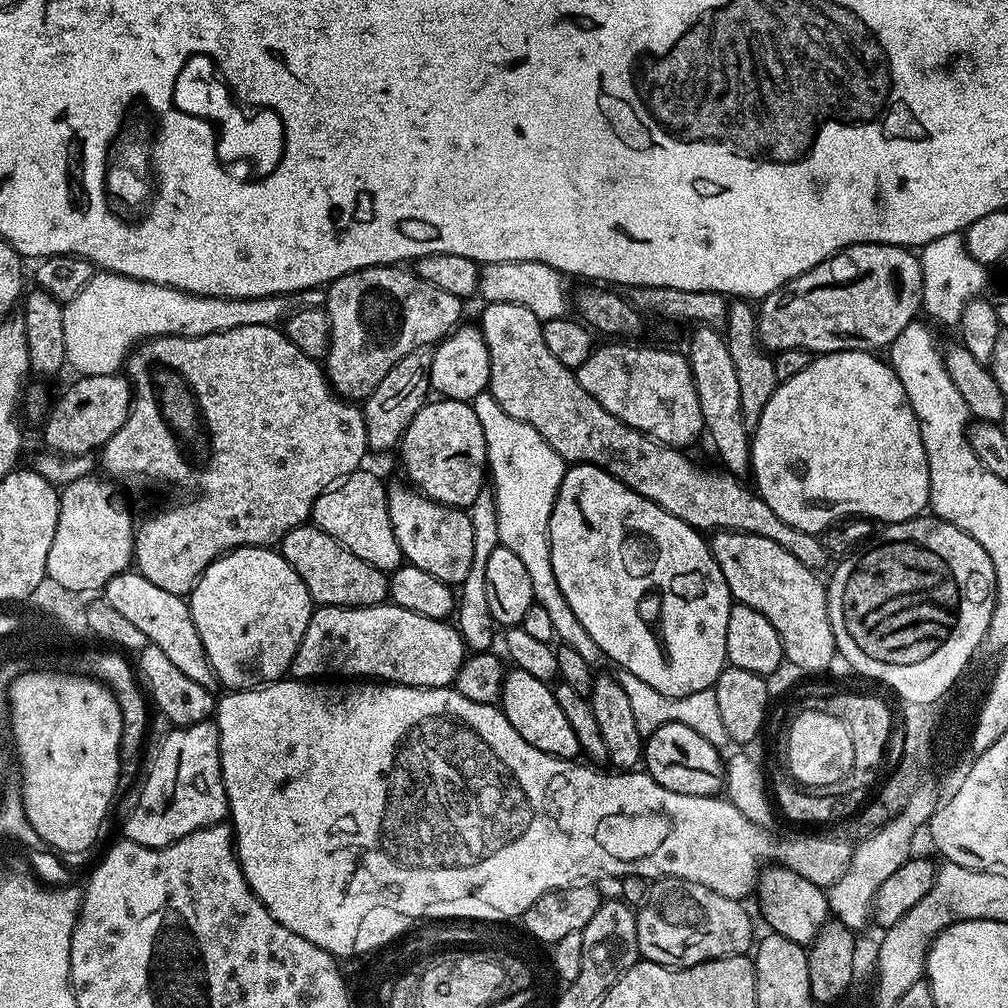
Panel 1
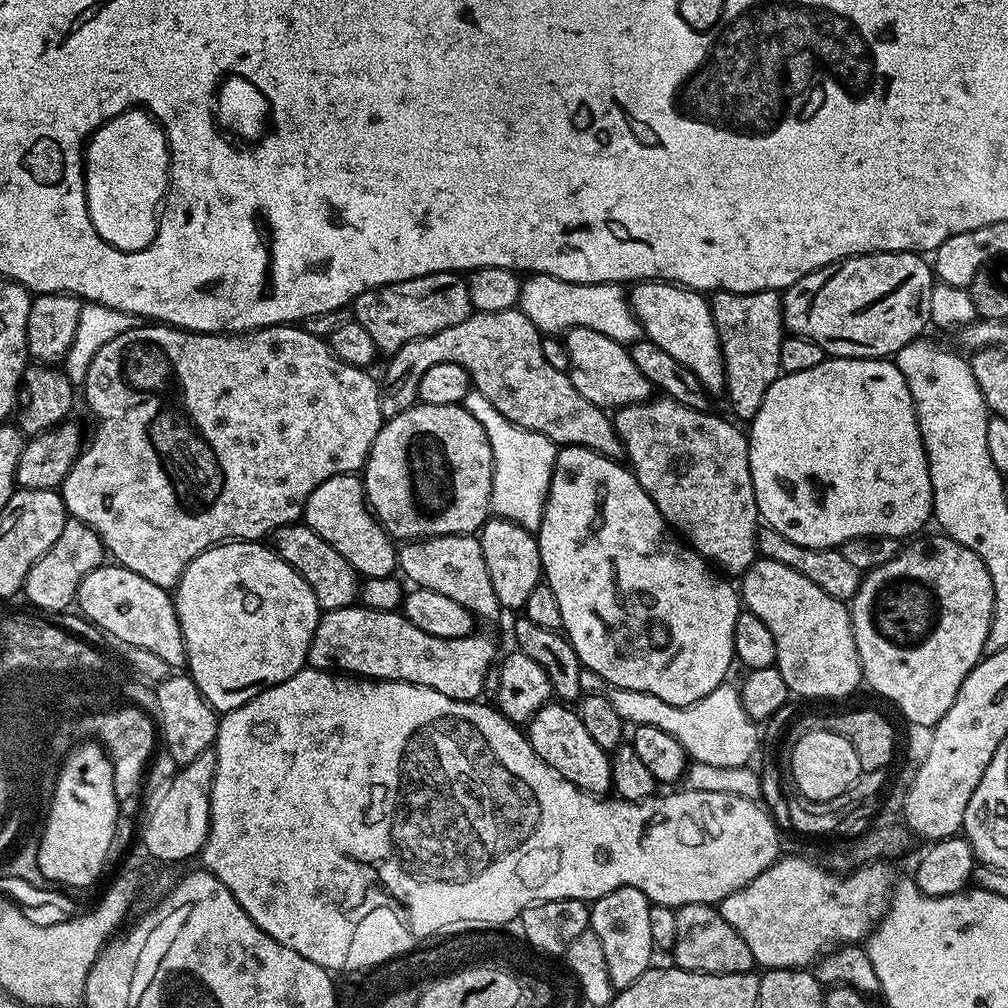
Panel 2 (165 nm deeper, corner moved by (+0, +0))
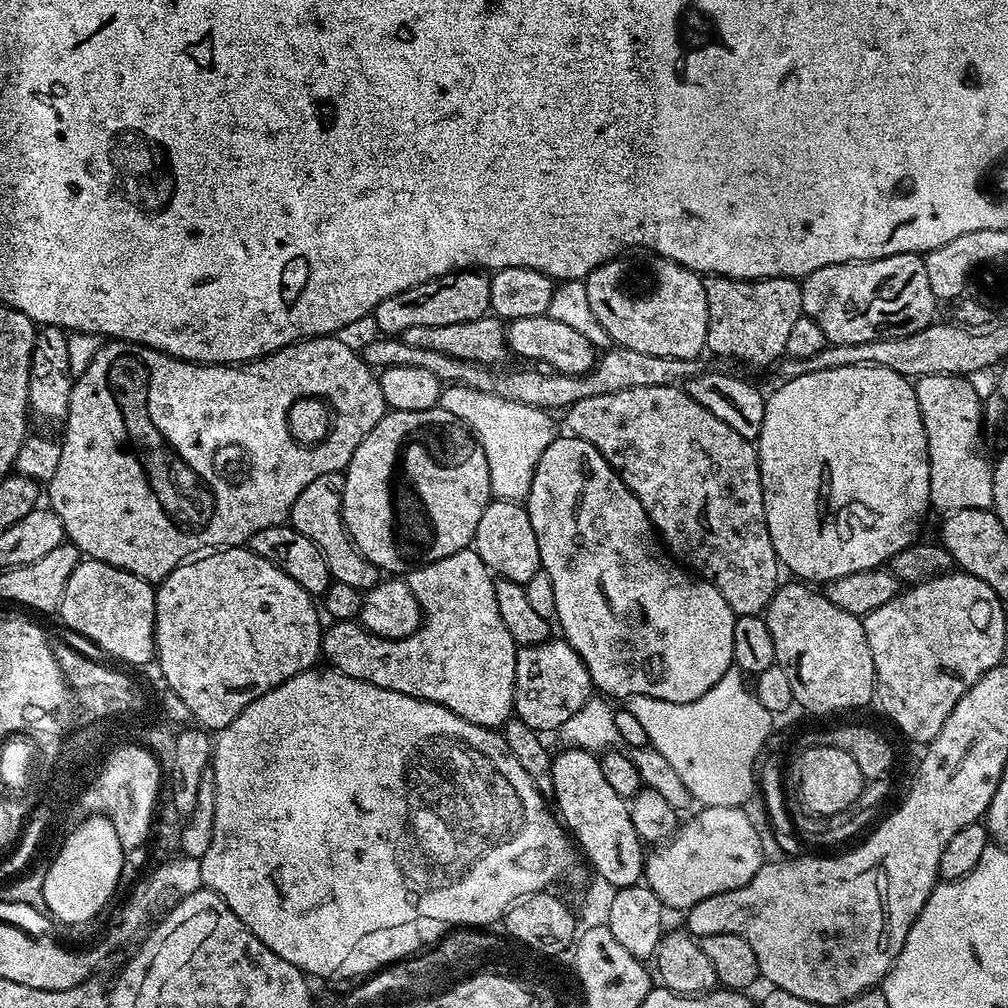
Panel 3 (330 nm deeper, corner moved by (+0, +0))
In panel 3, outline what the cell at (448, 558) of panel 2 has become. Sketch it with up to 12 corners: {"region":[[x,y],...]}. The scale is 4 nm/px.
{"region":[[467,547],[406,579],[422,626],[329,623],[350,678],[499,729],[518,645]]}

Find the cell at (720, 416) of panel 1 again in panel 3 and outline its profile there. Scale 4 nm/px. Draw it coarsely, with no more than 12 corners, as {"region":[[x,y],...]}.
{"region":[[624,254],[584,280],[613,345],[696,360],[706,290],[689,268]]}

